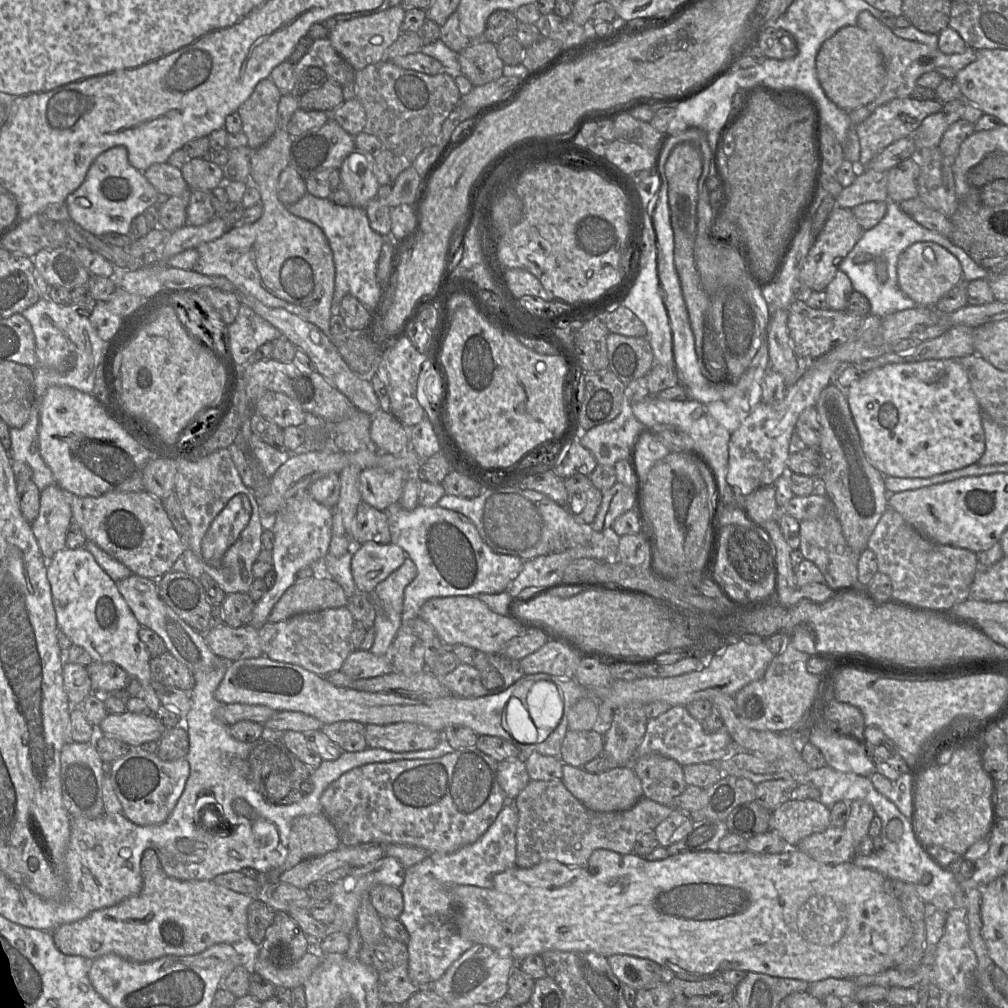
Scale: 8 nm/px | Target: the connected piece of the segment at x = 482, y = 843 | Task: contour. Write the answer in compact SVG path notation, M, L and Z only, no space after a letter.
M508 801L497 815L487 831L474 843L464 846L451 854L433 853L417 864L406 868L404 882L400 887L403 895L403 911L398 920L404 925L409 934L406 944L408 950L408 975L410 980L420 988L430 987L443 976L446 970L473 943L460 936L456 929L457 906L450 896L450 888L456 885L472 885L481 888L492 886L493 878L516 865L516 832L518 812L514 801Z

